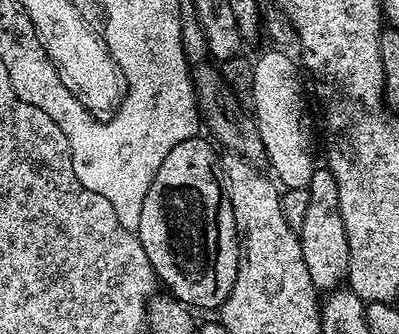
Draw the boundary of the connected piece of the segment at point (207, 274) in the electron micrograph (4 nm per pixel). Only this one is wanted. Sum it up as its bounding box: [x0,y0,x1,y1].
[136,135,238,311]

